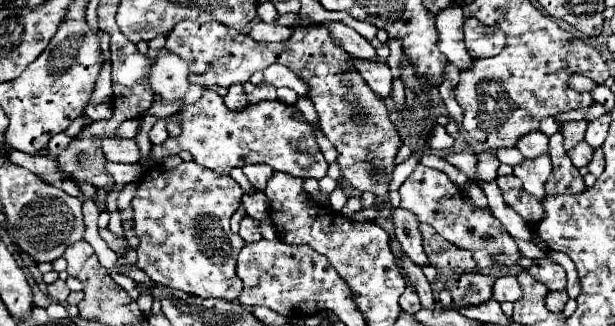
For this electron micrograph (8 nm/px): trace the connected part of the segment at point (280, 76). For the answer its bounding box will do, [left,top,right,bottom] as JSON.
[264,65,308,95]

